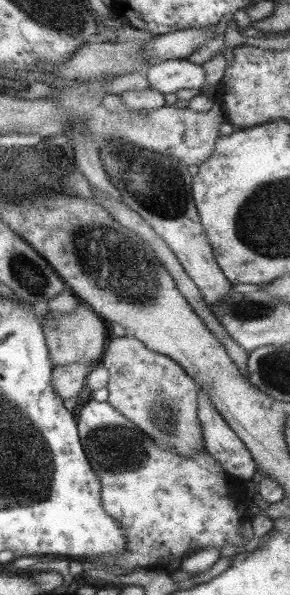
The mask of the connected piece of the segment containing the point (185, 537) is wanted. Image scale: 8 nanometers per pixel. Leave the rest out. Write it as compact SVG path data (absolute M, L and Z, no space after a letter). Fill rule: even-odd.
M90 399L80 407L77 424L84 452L102 484L102 506L118 521L126 536L126 553L108 553L108 556L104 557L90 555L85 557L85 560L108 566L112 564L124 570L124 574L130 574L139 568L166 569L170 562L210 546L214 546L218 551L228 544L243 548L242 526L246 520L251 519L246 509L247 502L250 501L245 495L246 481L236 479L230 473L226 474L220 467L220 462L205 448L184 457L174 451L162 449L150 435L138 429L108 401Z

